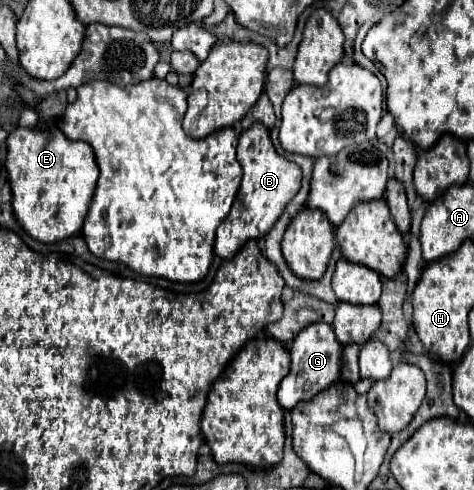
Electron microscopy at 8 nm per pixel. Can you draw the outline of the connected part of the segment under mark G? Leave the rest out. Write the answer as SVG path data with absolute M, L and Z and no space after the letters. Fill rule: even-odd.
M317 323L305 327L291 343L289 353L291 353L291 369L289 375L281 381L277 391L277 401L283 409L291 409L299 401L309 401L309 397L315 397L321 389L327 389L329 385L341 379L343 345L337 341L331 325Z

